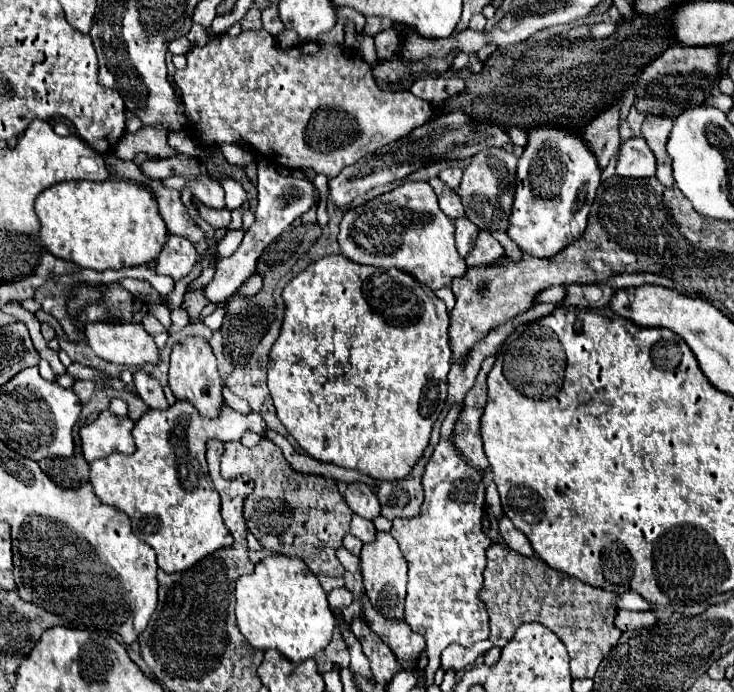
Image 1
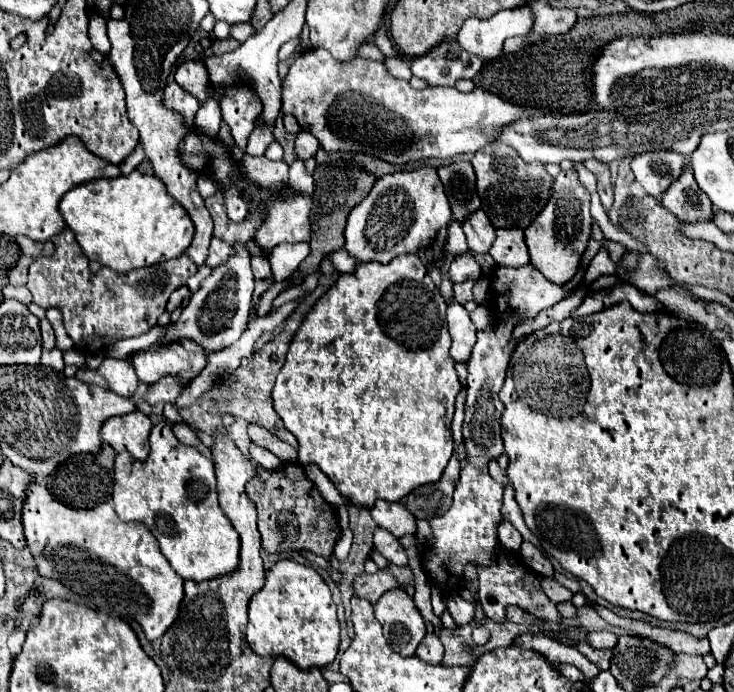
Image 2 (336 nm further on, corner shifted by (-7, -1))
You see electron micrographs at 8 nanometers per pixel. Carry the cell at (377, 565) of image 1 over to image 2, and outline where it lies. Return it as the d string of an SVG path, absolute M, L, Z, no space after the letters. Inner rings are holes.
M402 589L388 591L374 603L374 613L384 627L384 637L390 649L404 657L412 657L420 641L426 637L424 619L412 597Z

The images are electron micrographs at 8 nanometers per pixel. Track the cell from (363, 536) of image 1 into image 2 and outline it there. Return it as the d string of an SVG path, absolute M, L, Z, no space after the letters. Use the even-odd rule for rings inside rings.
M376 529L376 533L374 533L374 547L376 547L376 551L382 553L390 563L400 565L400 567L406 567L406 565L408 565L406 551L404 551L404 547L400 545L400 541L398 541L392 533L388 533L388 531L384 531L384 529Z

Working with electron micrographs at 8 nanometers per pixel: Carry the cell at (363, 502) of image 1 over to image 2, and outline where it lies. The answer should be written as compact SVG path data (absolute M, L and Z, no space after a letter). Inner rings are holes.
M380 499L372 507L372 517L378 527L390 531L394 537L416 533L416 517L408 513L404 503L390 503L390 501Z

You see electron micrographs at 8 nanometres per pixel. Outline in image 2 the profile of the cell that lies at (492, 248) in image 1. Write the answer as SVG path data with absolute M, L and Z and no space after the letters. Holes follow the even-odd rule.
M498 229L490 255L498 265L508 265L508 267L522 267L530 263L528 247L524 243L524 231L522 229Z

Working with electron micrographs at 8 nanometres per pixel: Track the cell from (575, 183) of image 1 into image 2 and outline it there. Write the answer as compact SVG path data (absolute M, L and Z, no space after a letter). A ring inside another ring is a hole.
M562 171L556 177L552 199L542 209L542 213L526 227L526 245L530 251L530 263L542 271L546 279L556 285L570 281L580 265L590 239L590 193L578 179L576 171Z

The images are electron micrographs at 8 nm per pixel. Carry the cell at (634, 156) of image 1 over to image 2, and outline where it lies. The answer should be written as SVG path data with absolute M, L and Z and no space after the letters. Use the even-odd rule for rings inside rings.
M652 151L632 159L636 181L656 199L682 175L684 165L690 165L690 157L672 151Z

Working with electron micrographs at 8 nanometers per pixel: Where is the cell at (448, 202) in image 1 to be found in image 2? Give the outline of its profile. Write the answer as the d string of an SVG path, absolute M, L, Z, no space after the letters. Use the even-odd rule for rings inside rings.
M478 209L470 217L466 217L462 221L462 229L466 233L470 249L474 249L478 253L488 253L488 249L492 247L492 241L496 237L496 229L482 209Z

